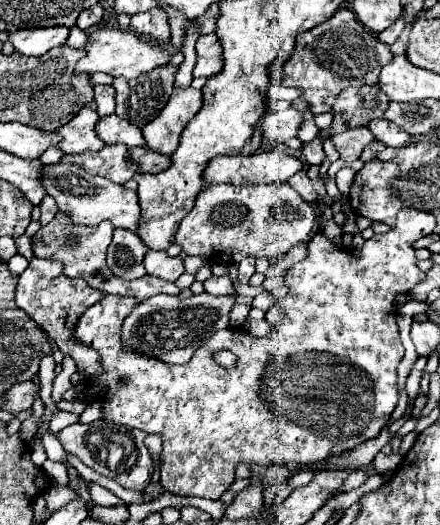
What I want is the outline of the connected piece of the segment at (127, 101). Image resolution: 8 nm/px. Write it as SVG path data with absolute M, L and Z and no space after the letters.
M162 65L132 81L124 81L122 77L114 79L116 115L126 117L136 127L144 127L156 119L172 95L176 71L174 65Z

